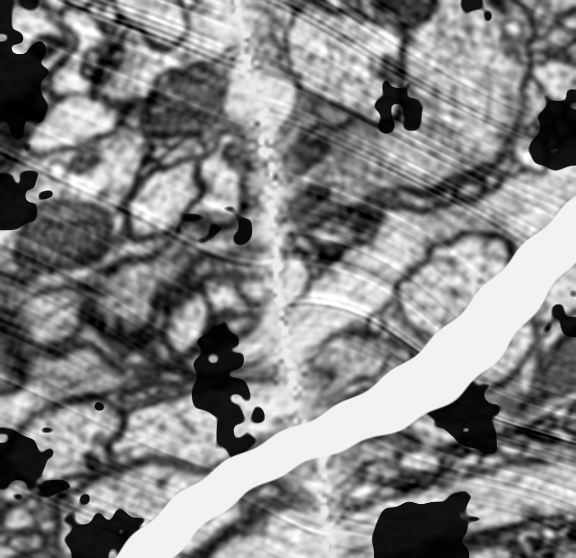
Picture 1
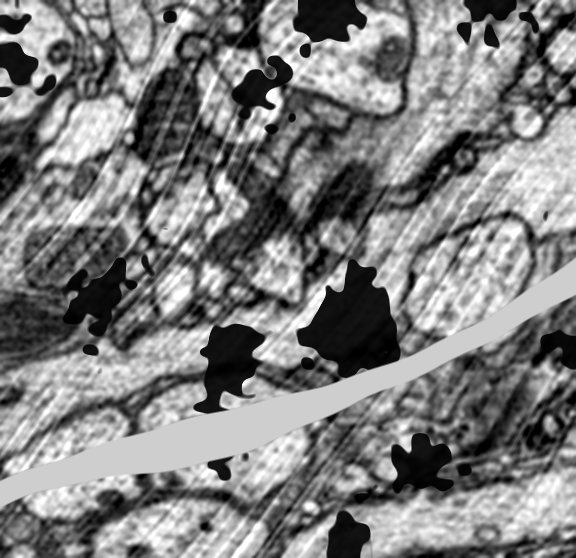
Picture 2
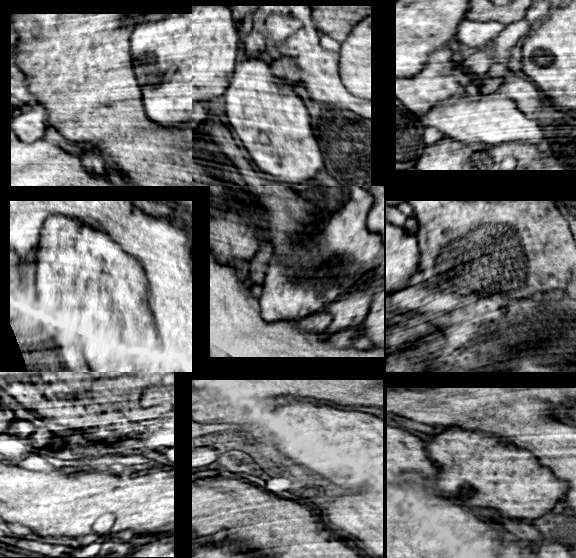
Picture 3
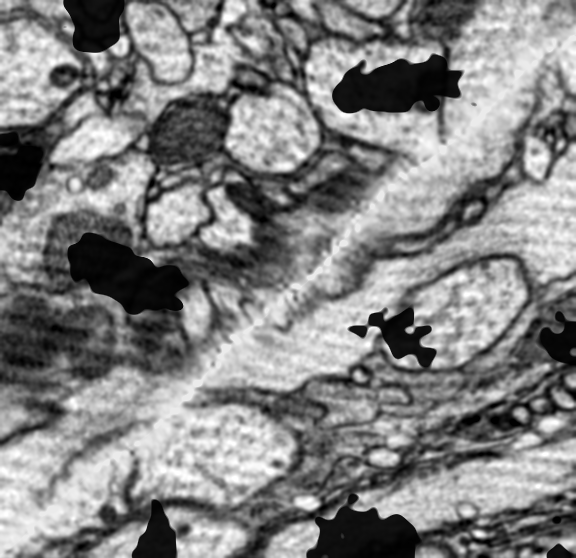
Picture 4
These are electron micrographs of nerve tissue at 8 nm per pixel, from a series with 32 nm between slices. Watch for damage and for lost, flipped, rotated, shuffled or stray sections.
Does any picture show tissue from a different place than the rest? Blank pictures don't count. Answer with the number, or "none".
none

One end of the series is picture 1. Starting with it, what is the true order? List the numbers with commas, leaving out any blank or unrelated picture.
1, 4, 3, 2

